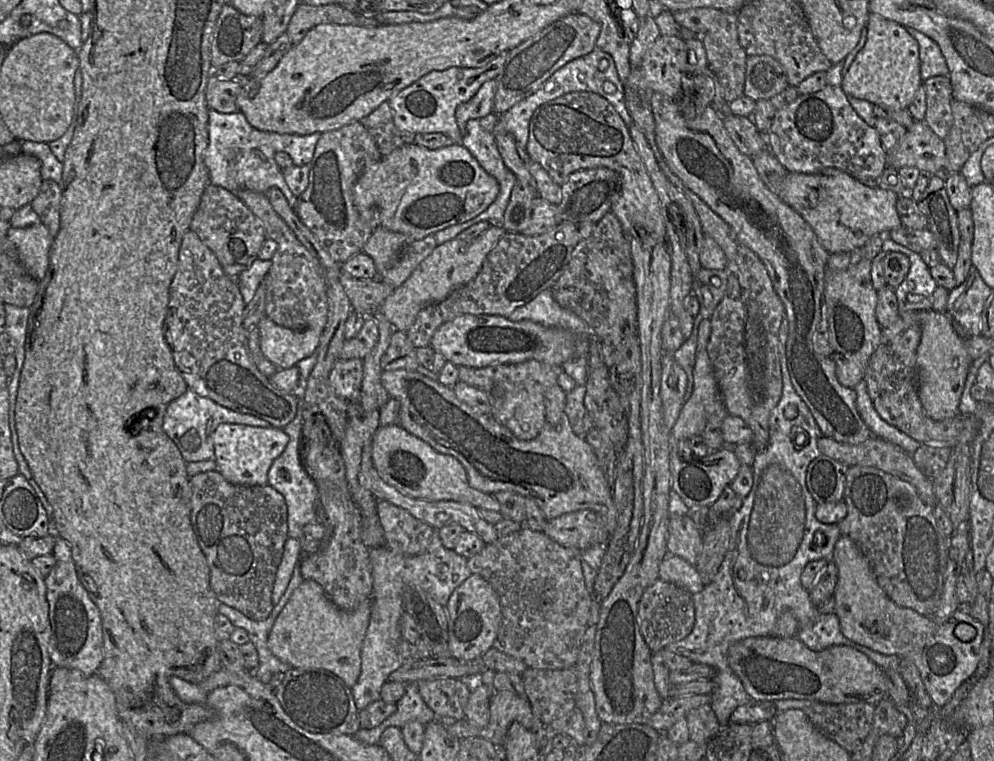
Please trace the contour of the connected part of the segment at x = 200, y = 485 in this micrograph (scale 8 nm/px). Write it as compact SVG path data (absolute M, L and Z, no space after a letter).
M217 470L199 473L190 477L191 489L191 524L197 538L197 542L205 555L210 571L210 587L217 599L230 607L240 611L245 616L254 620L267 619L276 606L274 595L274 583L280 563L283 558L284 546L288 539L287 506L284 497L269 485L238 486L228 482Z

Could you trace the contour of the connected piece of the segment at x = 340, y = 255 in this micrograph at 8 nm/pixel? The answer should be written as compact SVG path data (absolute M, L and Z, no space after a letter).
M359 122L347 124L341 128L321 133L316 144L309 168L307 187L294 203L295 210L302 223L314 234L333 260L342 264L352 256L363 251L373 232L378 228L373 211L359 211L353 200L354 183L367 163L383 158L378 145L370 135L369 129Z

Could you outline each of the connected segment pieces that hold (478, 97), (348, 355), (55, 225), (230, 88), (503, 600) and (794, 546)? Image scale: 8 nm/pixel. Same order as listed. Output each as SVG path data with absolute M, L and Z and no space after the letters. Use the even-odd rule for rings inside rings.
M495 80L487 81L470 100L457 107L455 117L464 134L470 120L481 119L493 113L495 92Z
M371 316L366 319L355 337L344 340L338 359L363 359L375 347L378 340L378 322L377 319Z
M43 180L37 196L30 203L50 235L55 237L60 227L61 185L54 180Z
M211 76L206 87L206 103L209 110L222 113L239 111L237 97L242 89L242 79L222 80Z
M523 528L510 535L498 537L467 559L471 572L488 581L500 599L502 620L493 644L494 649L521 660L528 668L573 668L588 629L598 622L600 602L592 594L597 570L583 562L583 552L561 546L544 532Z
M784 319L778 333L780 344L777 359L782 372L783 392L778 405L772 410L769 418L769 441L765 448L755 452L751 468L754 483L751 491L742 499L740 508L730 517L731 538L724 560L710 583L704 589L692 595L695 608L695 624L691 633L678 642L667 645L664 649L683 655L694 663L712 666L716 673L713 678L715 689L712 695L711 706L718 718L721 728L729 724L732 712L739 706L745 705L752 699L745 691L741 680L733 672L728 661L730 646L742 639L750 637L771 635L778 616L785 610L791 610L799 623L796 637L813 651L823 651L835 645L850 646L870 658L884 672L898 671L900 657L885 655L866 646L857 644L846 638L840 629L839 618L835 613L823 614L816 607L809 591L801 583L801 574L805 566L814 560L832 562L836 542L842 535L837 524L820 522L815 516L818 503L812 498L806 486L806 471L809 464L822 455L817 440L823 437L813 415L796 393L788 373L785 358L785 342L787 338L787 321ZM799 430L807 432L803 447L796 445Z

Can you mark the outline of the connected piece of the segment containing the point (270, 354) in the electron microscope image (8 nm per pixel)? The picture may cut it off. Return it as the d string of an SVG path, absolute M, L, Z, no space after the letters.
M266 317L259 321L257 330L261 352L277 369L292 368L302 359L314 355L320 342L321 331L312 329L303 331L291 330L274 323Z

